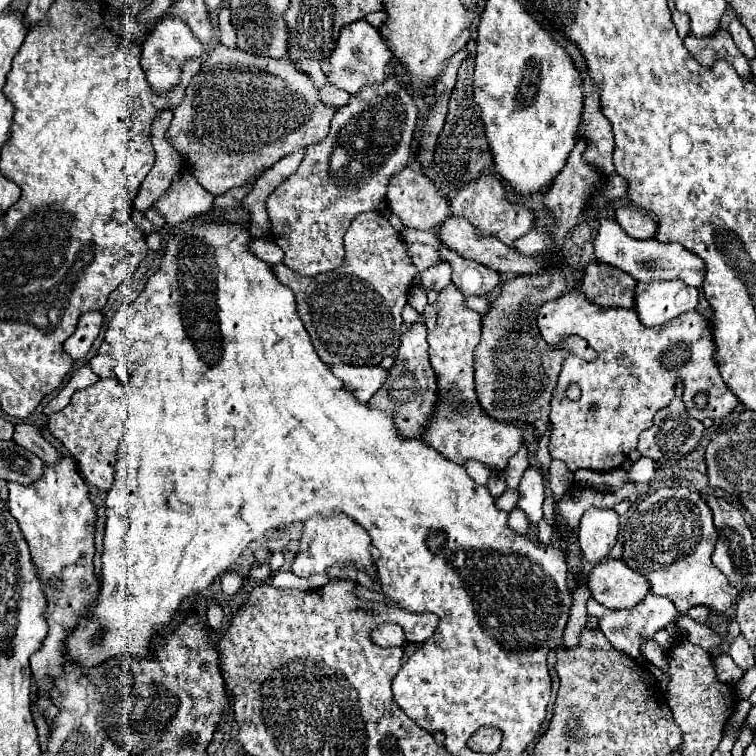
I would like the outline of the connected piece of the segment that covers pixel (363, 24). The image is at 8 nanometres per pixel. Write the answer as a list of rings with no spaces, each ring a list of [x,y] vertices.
[[[366,20],[352,22],[352,24],[344,26],[344,30],[340,32],[334,54],[328,60],[330,66],[328,66],[326,78],[334,86],[338,86],[338,88],[342,88],[350,94],[356,94],[356,92],[360,92],[362,86],[376,84],[376,82],[384,80],[384,74],[386,74],[386,68],[392,62],[392,56],[394,54],[388,50],[388,44],[384,42],[384,38],[380,34],[380,28],[368,24]]]

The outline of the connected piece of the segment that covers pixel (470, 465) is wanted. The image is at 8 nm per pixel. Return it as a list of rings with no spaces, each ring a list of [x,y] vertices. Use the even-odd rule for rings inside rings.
[[[466,462],[464,468],[466,468],[468,476],[470,476],[476,484],[482,484],[482,486],[488,484],[488,476],[490,476],[490,470],[488,470],[488,468],[484,468],[484,466],[478,464],[478,462]]]

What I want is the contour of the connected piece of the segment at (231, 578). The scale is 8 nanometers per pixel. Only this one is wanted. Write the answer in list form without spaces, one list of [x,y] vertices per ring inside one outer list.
[[[226,572],[224,574],[224,594],[236,594],[242,586],[242,576],[238,572]]]

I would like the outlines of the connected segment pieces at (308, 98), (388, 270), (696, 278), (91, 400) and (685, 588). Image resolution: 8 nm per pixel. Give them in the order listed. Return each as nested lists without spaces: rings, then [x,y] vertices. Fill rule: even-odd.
[[[220,44],[202,62],[200,72],[186,88],[186,98],[174,108],[168,140],[184,156],[198,182],[210,194],[220,196],[230,188],[246,184],[286,154],[320,142],[328,134],[334,114],[336,110],[332,110],[332,106],[324,106],[324,102],[320,102],[320,90],[314,86],[312,78],[286,58],[264,58]]]
[[[380,212],[358,214],[350,224],[348,232],[344,234],[344,246],[346,246],[346,260],[344,266],[340,266],[338,270],[318,274],[314,278],[304,278],[300,274],[294,274],[284,264],[276,264],[272,266],[272,270],[278,276],[278,280],[282,284],[288,284],[288,288],[294,292],[298,304],[298,316],[302,318],[312,338],[312,344],[324,364],[328,366],[334,364],[372,366],[374,364],[376,366],[380,364],[382,358],[392,356],[400,346],[400,324],[402,324],[400,312],[406,304],[406,294],[410,290],[408,286],[414,280],[416,268],[406,256],[406,246],[400,240],[398,232],[390,226],[390,222]]]
[[[600,216],[598,222],[600,222],[600,230],[594,238],[594,254],[600,262],[606,262],[610,266],[616,266],[616,268],[624,270],[626,274],[634,276],[638,282],[682,280],[682,282],[686,282],[688,286],[694,286],[694,288],[702,286],[706,266],[704,266],[702,258],[696,258],[696,254],[692,254],[684,246],[674,244],[674,242],[660,242],[656,238],[634,240],[634,238],[628,238],[628,234],[624,234],[624,230],[620,230],[618,222],[608,220],[604,216]]]
[[[104,378],[96,384],[72,394],[72,400],[60,412],[48,416],[50,434],[64,444],[64,448],[78,462],[78,470],[88,486],[108,494],[114,482],[114,468],[118,458],[118,444],[124,436],[124,426],[116,412],[116,400],[120,396],[118,378]]]
[[[668,486],[646,496],[630,514],[624,528],[622,560],[632,570],[644,574],[652,592],[668,596],[680,612],[696,604],[724,612],[736,600],[738,590],[728,584],[724,574],[710,560],[716,540],[718,534],[706,500],[686,486]]]

